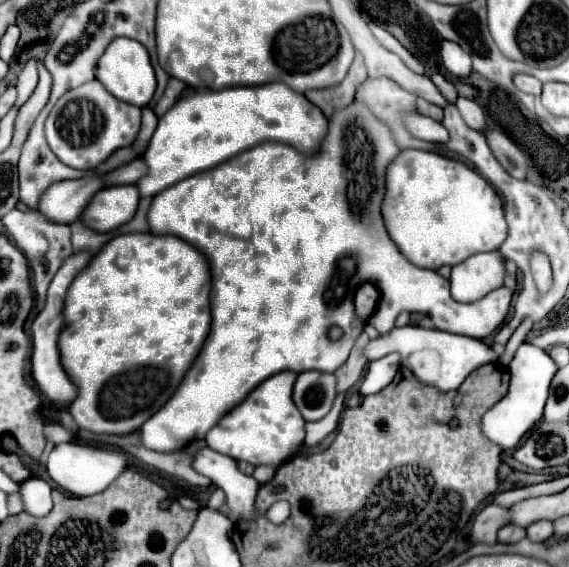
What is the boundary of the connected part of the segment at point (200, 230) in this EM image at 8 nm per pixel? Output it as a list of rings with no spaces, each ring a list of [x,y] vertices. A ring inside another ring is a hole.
[[[350,105],[350,107],[346,107],[342,111],[336,111],[332,115],[328,135],[326,135],[326,139],[324,139],[324,143],[322,143],[322,147],[320,147],[320,151],[316,155],[302,155],[296,149],[292,149],[290,145],[266,141],[266,143],[260,143],[260,145],[256,145],[256,147],[252,147],[248,151],[242,151],[240,155],[232,157],[230,161],[224,161],[222,165],[218,165],[218,167],[214,167],[210,171],[192,175],[192,177],[164,189],[162,193],[158,193],[152,199],[148,215],[146,215],[146,221],[148,221],[148,227],[150,227],[148,231],[154,233],[154,235],[160,235],[160,233],[176,235],[176,237],[188,241],[190,245],[194,245],[196,249],[200,249],[210,261],[210,271],[212,271],[212,295],[210,295],[210,299],[212,299],[212,323],[210,323],[210,333],[208,333],[208,337],[206,337],[206,341],[202,345],[202,351],[198,355],[198,359],[188,369],[182,385],[178,385],[178,389],[174,391],[174,397],[170,397],[170,401],[158,413],[154,413],[154,417],[150,417],[142,425],[140,433],[142,433],[144,447],[160,451],[160,453],[174,453],[174,451],[190,445],[192,441],[204,439],[204,435],[226,413],[230,413],[230,409],[234,409],[234,405],[244,401],[246,395],[254,387],[258,387],[262,381],[266,381],[266,377],[272,377],[274,373],[280,373],[280,371],[302,373],[302,371],[312,371],[312,369],[322,371],[322,373],[334,373],[338,367],[342,367],[344,361],[348,359],[348,353],[350,353],[352,345],[354,345],[354,333],[352,333],[354,291],[364,281],[372,281],[380,291],[380,303],[378,303],[378,309],[374,311],[374,325],[378,327],[380,333],[386,333],[388,325],[394,325],[396,315],[400,311],[424,313],[424,315],[428,315],[432,319],[436,329],[450,331],[450,333],[460,333],[460,335],[468,335],[468,337],[476,337],[476,339],[488,337],[492,331],[496,331],[502,325],[504,317],[508,315],[510,299],[512,299],[512,291],[508,287],[498,287],[498,289],[490,291],[490,295],[486,295],[486,297],[482,297],[478,301],[472,301],[472,303],[458,303],[458,301],[454,301],[450,297],[448,279],[444,279],[436,271],[420,269],[420,267],[412,265],[410,261],[406,261],[406,257],[398,251],[398,247],[388,237],[388,233],[384,229],[384,223],[382,223],[382,217],[380,217],[380,201],[382,201],[382,195],[384,195],[384,169],[398,155],[398,151],[400,149],[396,147],[396,143],[394,143],[394,139],[392,139],[386,125],[382,125],[364,105]],[[332,325],[338,325],[338,327],[344,329],[344,335],[338,341],[332,341],[328,337],[328,329]]]

